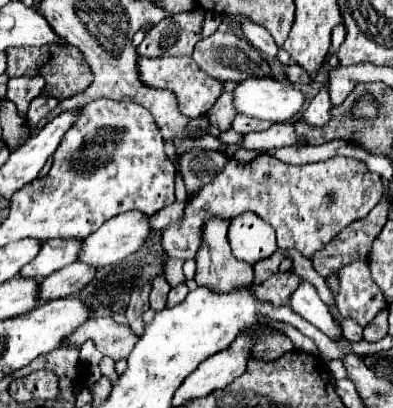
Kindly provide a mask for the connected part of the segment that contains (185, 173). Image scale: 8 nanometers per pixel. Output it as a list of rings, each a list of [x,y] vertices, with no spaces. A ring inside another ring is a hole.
[[[191,149],[187,153],[177,155],[177,165],[187,195],[193,199],[193,195],[197,195],[197,191],[201,191],[205,183],[213,181],[213,175],[217,175],[217,171],[223,171],[227,161],[229,159],[225,153],[205,151],[205,149]]]

